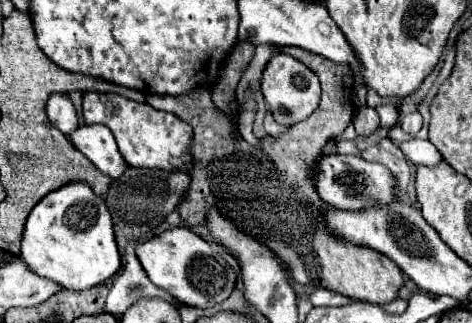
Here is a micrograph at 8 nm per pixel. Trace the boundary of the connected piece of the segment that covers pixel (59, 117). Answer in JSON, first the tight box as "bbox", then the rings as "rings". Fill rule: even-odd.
{"bbox":[47,93,77,135],"rings":[[[55,93],[47,101],[47,117],[53,127],[57,127],[61,133],[69,135],[77,127],[77,111],[71,103],[71,99],[63,93]]]}

